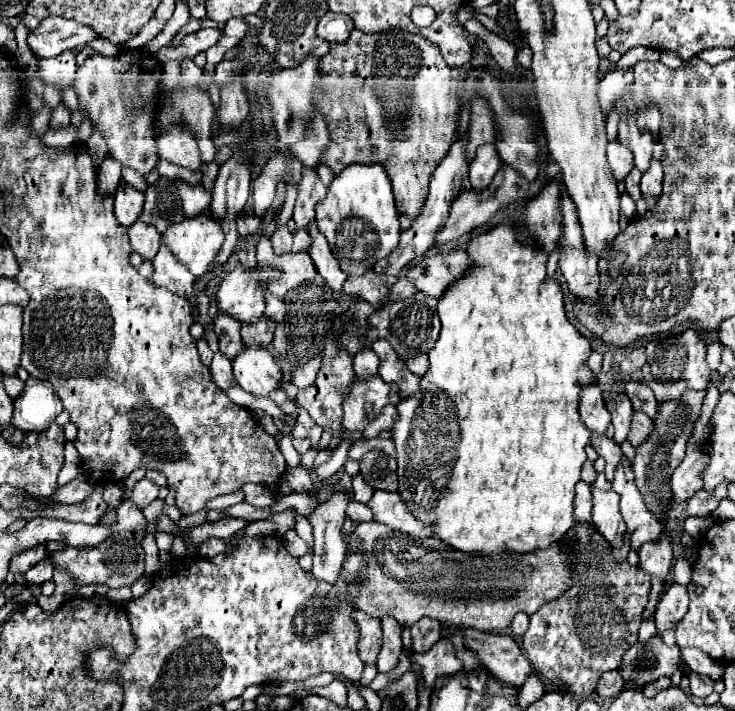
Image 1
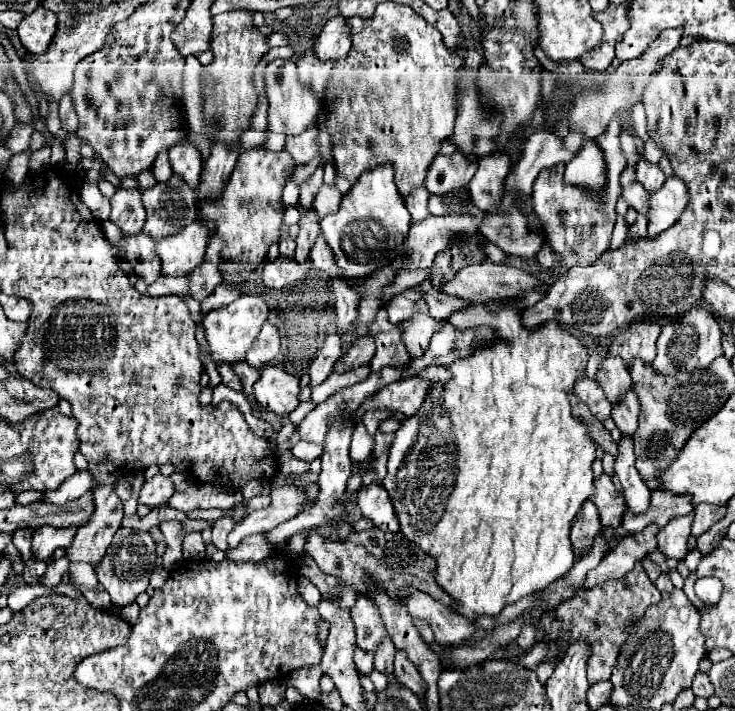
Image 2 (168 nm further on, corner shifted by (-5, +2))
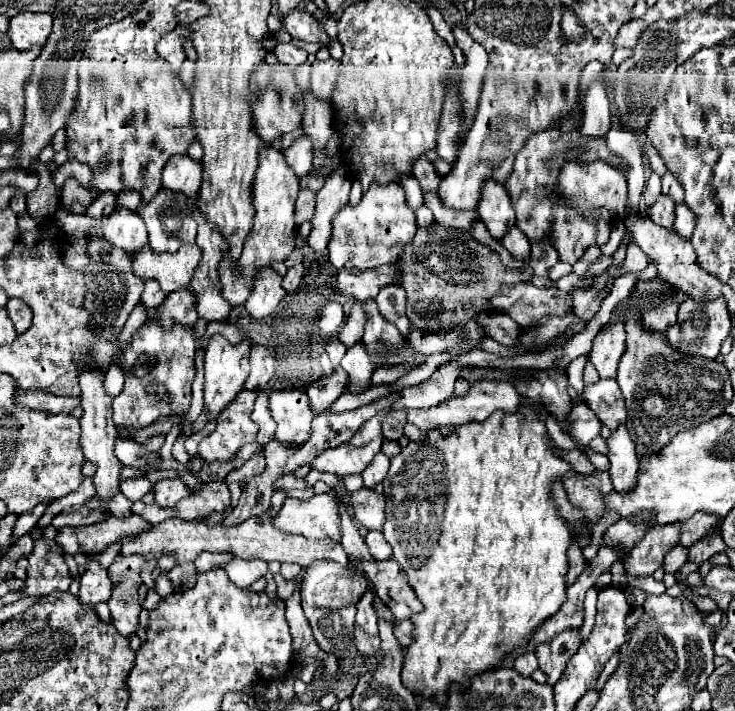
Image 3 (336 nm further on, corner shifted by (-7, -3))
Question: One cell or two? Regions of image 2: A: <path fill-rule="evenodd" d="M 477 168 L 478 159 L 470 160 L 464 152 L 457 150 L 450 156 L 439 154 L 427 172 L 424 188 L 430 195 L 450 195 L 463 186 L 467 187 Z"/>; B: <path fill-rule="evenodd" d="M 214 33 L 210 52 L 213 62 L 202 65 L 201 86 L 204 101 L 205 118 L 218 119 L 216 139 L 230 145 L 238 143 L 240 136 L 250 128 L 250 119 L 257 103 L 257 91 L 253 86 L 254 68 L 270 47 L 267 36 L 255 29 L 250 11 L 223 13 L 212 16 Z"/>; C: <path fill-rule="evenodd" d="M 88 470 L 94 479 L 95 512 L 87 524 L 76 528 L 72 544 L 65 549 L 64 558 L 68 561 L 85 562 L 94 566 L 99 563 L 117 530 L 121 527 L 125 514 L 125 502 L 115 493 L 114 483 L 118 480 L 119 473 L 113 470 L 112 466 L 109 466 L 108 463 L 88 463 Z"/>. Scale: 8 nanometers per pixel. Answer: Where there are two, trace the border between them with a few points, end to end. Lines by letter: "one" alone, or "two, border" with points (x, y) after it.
A: one
B: one
C: one

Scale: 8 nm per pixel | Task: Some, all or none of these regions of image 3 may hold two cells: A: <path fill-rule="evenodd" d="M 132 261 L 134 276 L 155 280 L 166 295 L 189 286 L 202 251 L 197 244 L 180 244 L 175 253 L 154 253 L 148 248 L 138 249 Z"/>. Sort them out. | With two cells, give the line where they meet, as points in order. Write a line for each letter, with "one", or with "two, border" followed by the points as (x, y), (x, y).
A: one

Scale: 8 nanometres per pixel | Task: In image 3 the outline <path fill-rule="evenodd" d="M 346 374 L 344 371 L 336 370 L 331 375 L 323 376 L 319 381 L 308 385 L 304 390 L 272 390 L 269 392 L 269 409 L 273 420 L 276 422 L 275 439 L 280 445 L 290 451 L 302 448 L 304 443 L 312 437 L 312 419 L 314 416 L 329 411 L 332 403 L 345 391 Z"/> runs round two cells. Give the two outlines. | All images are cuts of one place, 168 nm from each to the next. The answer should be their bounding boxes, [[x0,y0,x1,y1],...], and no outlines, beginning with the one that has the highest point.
[[304,370,346,416],[269,390,312,451]]

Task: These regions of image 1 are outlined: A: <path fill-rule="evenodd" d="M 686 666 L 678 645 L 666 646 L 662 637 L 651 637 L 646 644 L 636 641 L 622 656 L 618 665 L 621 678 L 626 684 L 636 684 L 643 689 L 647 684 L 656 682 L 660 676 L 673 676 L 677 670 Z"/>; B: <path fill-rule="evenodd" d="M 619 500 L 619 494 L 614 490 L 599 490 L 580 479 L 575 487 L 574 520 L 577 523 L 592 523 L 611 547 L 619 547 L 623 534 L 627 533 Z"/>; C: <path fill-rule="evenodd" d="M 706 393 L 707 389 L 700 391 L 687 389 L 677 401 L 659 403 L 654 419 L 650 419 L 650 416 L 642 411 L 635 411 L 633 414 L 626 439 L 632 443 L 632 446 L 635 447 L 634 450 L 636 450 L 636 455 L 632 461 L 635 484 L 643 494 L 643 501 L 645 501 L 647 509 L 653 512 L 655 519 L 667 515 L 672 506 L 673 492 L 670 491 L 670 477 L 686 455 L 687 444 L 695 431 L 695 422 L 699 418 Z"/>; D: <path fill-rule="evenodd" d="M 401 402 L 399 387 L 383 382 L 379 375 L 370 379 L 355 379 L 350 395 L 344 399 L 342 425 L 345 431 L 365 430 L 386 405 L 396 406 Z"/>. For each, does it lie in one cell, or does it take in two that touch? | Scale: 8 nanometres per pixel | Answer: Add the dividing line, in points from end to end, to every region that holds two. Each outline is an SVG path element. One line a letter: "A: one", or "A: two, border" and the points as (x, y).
A: one
B: two, border (591, 487), (592, 505), (591, 522)
C: two, border (652, 419), (652, 431), (635, 447)
D: one

